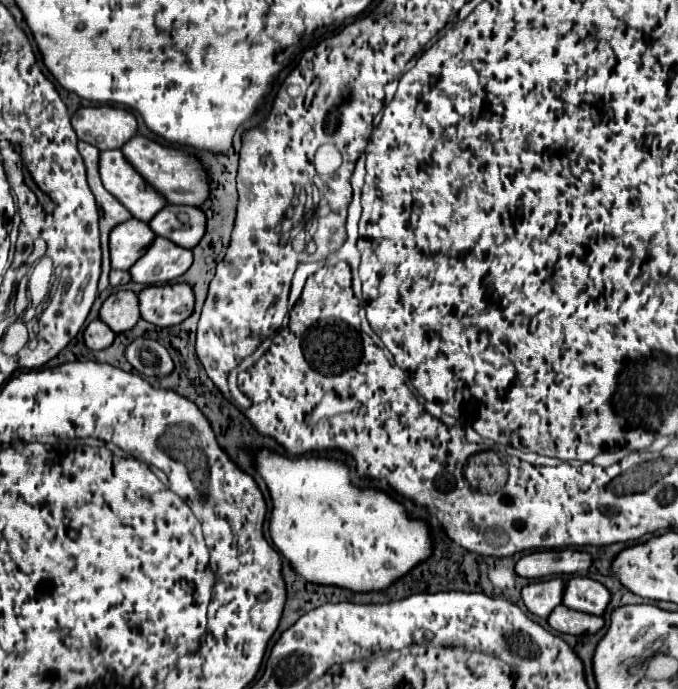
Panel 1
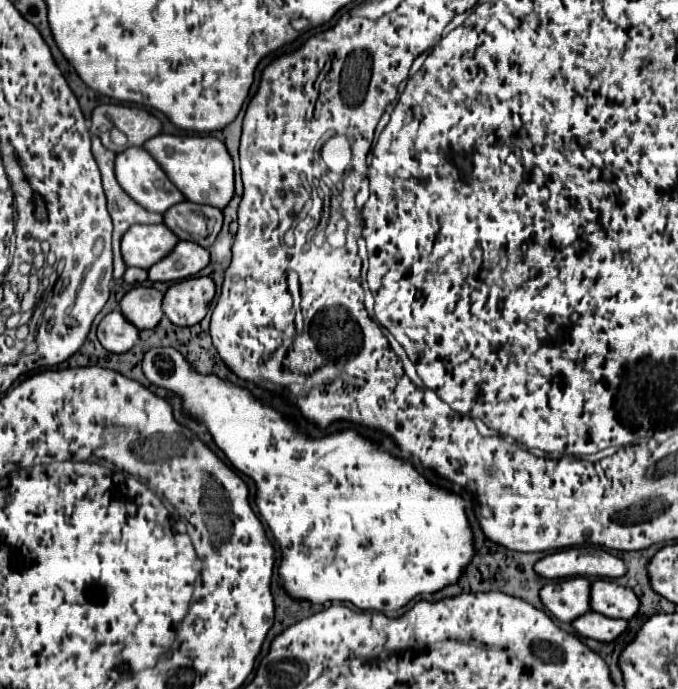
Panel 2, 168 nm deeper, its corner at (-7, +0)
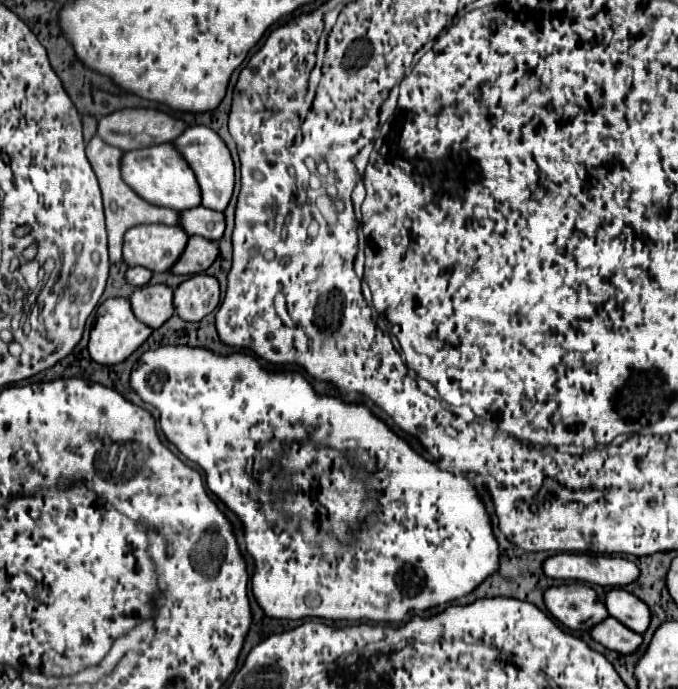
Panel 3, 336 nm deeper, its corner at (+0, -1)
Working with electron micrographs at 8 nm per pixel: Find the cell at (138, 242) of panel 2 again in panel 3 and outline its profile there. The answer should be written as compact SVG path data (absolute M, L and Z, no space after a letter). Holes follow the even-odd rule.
M136 225L124 235L124 263L164 273L184 251L188 235L170 225Z

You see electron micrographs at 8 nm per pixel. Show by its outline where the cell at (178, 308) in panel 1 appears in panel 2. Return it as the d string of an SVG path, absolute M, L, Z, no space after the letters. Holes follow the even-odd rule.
M195 276L173 284L165 292L163 312L177 326L201 322L215 298L215 282L209 276Z

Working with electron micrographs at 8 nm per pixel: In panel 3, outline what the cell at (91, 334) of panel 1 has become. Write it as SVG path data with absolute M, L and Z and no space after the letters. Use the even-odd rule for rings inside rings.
M106 299L104 303L100 303L100 307L96 309L96 321L94 327L90 331L90 343L88 343L88 351L90 357L102 365L116 365L122 363L124 359L128 359L152 333L150 327L146 327L144 323L140 323L132 309L128 299Z

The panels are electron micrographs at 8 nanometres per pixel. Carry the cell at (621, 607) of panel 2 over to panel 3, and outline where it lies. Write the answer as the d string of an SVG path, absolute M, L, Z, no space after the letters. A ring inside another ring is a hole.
M610 589L604 593L604 605L608 613L636 633L644 633L650 623L650 609L644 601L626 589Z

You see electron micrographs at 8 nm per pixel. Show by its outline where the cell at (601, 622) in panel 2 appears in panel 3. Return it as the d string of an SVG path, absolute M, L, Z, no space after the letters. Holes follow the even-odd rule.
M608 617L608 619L604 619L604 623L598 623L596 627L592 627L590 635L594 641L604 645L606 649L612 649L612 651L618 651L624 655L636 651L642 643L642 635L624 627L614 617Z

